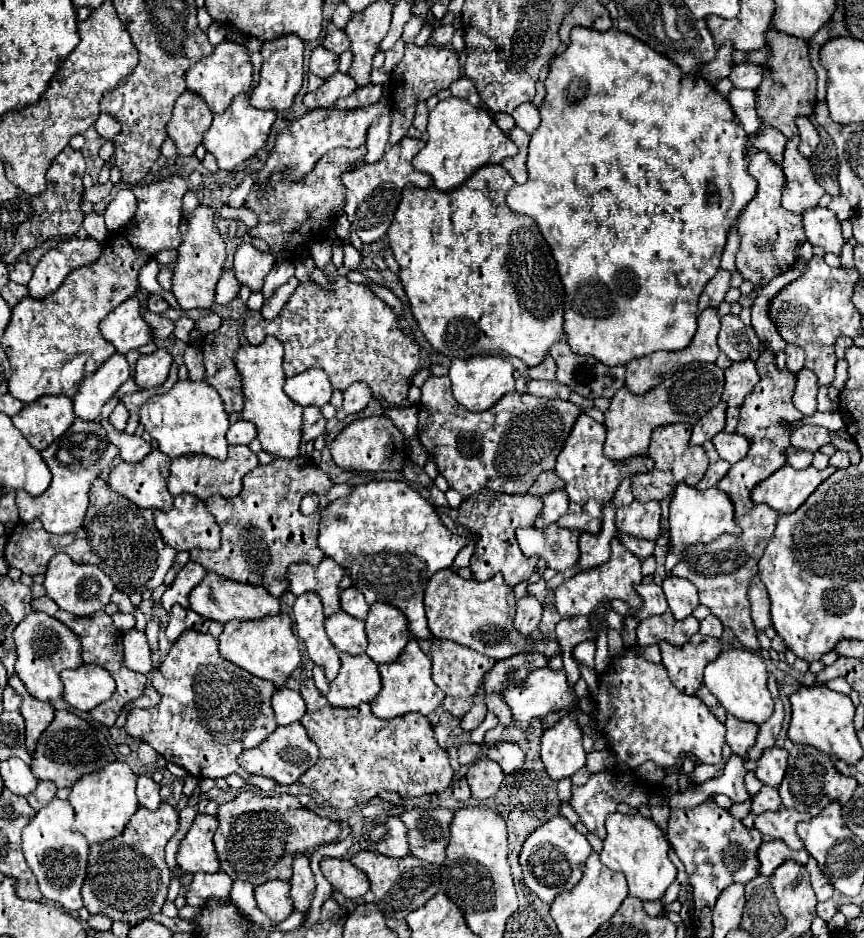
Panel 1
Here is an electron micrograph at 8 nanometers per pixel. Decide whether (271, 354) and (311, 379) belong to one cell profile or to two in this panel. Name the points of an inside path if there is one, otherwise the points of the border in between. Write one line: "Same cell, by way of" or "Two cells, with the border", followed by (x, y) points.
Two cells, with the border (287, 378), (285, 379), (285, 384), (283, 387), (284, 392), (294, 402), (296, 402), (296, 404), (299, 404), (303, 409)

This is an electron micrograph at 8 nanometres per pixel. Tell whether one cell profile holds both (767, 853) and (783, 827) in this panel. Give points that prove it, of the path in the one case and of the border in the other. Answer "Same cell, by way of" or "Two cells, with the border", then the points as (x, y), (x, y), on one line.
Two cells, with the border (763, 843), (773, 842), (774, 840), (783, 840), (792, 850), (800, 851), (804, 849)

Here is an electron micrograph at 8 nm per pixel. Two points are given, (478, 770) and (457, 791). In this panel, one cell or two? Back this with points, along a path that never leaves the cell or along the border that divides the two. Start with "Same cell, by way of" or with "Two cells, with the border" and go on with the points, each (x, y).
Two cells, with the border (463, 773), (467, 778), (470, 787), (472, 800)

